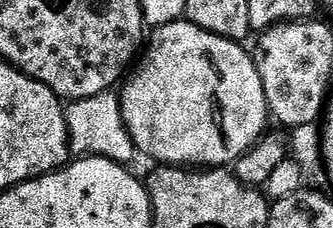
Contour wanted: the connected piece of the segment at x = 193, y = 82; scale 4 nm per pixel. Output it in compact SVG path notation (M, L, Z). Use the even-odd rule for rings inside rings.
M185 18L155 27L150 33L141 57L142 65L140 60L133 69L134 77L132 72L120 88L122 117L135 149L141 155L143 152L158 160L154 162L162 166L233 165L267 131L266 95L253 55L245 52L241 43L225 40L223 36L212 34Z

